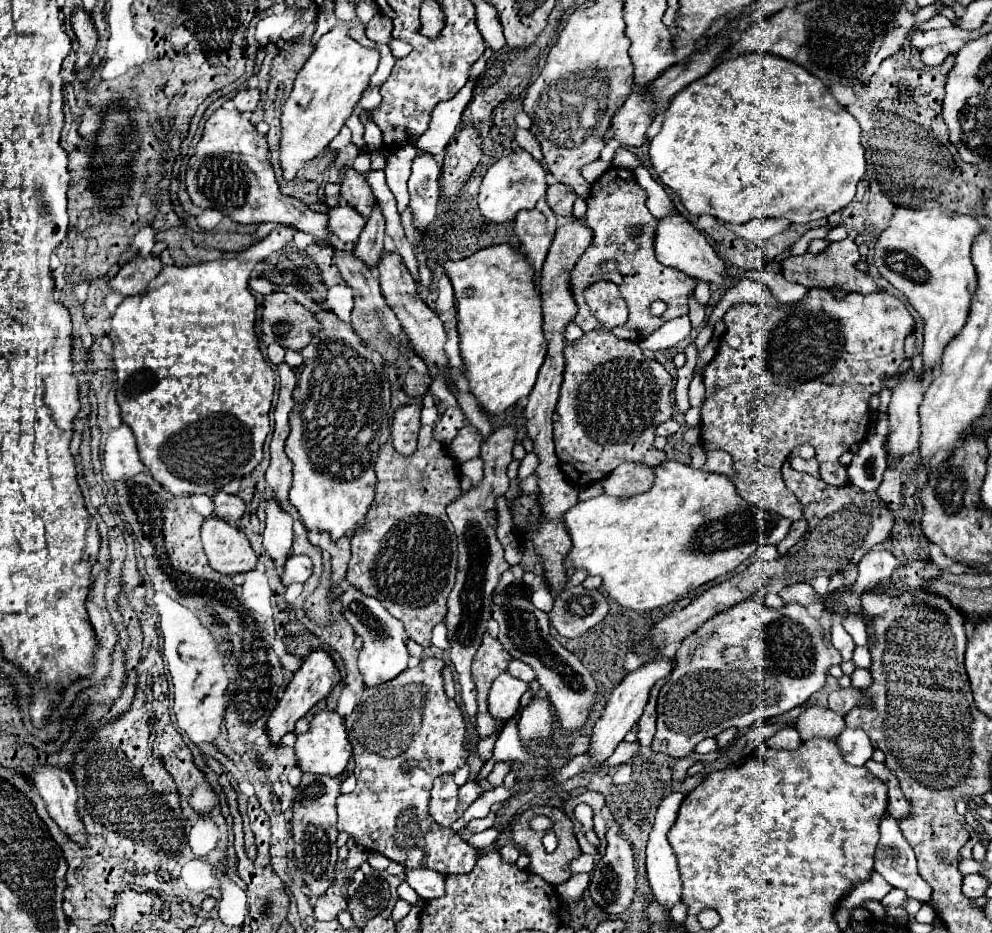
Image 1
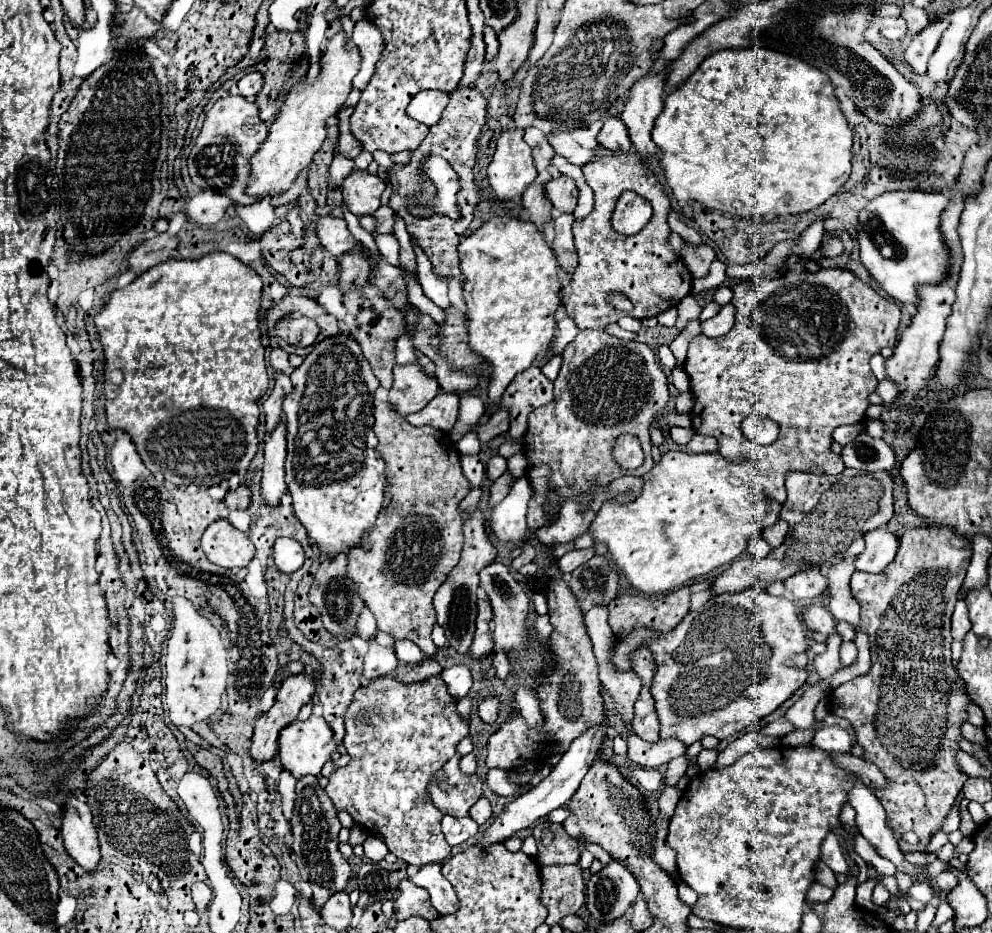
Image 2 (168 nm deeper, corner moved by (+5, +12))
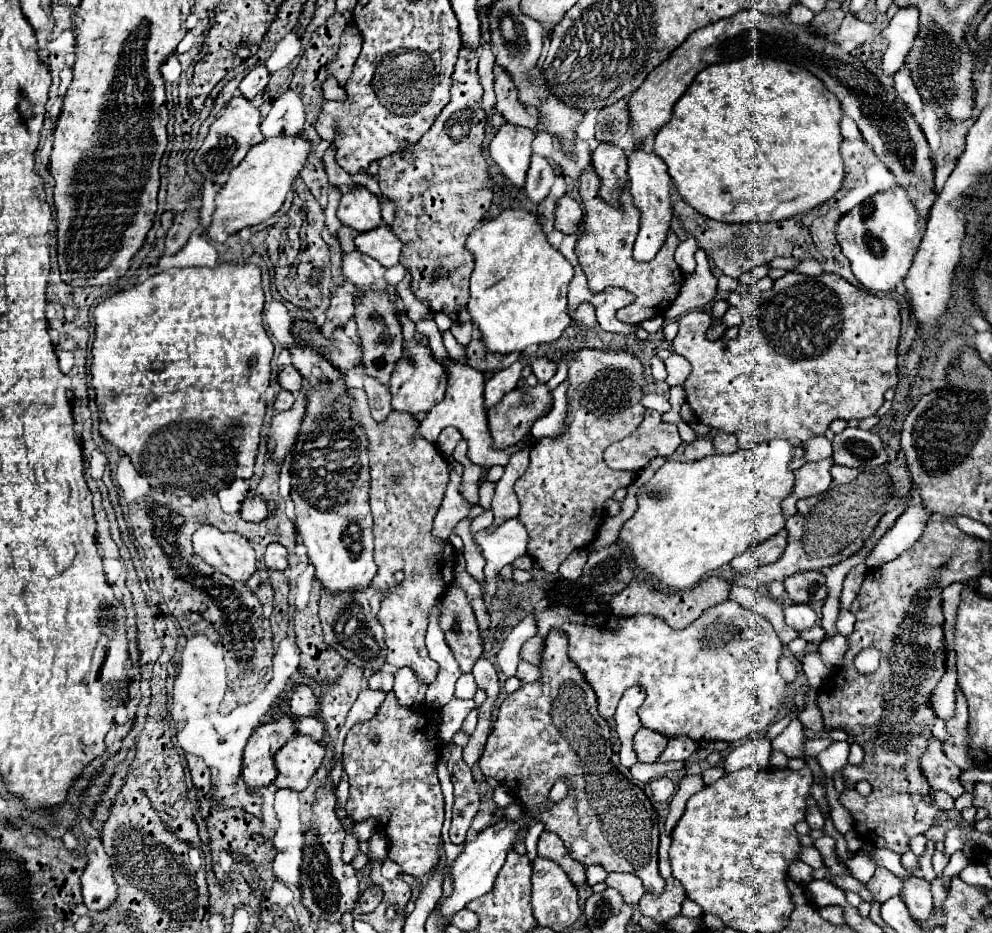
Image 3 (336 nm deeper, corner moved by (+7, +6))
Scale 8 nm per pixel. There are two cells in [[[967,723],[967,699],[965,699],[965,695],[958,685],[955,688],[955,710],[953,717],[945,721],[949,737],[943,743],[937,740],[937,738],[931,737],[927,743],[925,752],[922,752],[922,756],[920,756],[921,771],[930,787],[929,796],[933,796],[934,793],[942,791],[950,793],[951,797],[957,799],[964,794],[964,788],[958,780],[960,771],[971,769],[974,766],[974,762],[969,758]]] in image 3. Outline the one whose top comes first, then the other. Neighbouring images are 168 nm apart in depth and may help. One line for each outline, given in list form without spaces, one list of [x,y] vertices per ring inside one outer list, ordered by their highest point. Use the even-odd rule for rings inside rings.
[[[959,685],[955,688],[955,710],[953,717],[945,721],[948,738],[941,747],[947,759],[959,767],[960,771],[971,769],[974,762],[969,758],[968,751],[968,704]]]
[[[931,737],[925,752],[920,756],[921,771],[929,783],[929,796],[942,791],[957,799],[964,794],[964,788],[958,780],[960,769],[952,760],[947,759],[941,745],[940,740]]]

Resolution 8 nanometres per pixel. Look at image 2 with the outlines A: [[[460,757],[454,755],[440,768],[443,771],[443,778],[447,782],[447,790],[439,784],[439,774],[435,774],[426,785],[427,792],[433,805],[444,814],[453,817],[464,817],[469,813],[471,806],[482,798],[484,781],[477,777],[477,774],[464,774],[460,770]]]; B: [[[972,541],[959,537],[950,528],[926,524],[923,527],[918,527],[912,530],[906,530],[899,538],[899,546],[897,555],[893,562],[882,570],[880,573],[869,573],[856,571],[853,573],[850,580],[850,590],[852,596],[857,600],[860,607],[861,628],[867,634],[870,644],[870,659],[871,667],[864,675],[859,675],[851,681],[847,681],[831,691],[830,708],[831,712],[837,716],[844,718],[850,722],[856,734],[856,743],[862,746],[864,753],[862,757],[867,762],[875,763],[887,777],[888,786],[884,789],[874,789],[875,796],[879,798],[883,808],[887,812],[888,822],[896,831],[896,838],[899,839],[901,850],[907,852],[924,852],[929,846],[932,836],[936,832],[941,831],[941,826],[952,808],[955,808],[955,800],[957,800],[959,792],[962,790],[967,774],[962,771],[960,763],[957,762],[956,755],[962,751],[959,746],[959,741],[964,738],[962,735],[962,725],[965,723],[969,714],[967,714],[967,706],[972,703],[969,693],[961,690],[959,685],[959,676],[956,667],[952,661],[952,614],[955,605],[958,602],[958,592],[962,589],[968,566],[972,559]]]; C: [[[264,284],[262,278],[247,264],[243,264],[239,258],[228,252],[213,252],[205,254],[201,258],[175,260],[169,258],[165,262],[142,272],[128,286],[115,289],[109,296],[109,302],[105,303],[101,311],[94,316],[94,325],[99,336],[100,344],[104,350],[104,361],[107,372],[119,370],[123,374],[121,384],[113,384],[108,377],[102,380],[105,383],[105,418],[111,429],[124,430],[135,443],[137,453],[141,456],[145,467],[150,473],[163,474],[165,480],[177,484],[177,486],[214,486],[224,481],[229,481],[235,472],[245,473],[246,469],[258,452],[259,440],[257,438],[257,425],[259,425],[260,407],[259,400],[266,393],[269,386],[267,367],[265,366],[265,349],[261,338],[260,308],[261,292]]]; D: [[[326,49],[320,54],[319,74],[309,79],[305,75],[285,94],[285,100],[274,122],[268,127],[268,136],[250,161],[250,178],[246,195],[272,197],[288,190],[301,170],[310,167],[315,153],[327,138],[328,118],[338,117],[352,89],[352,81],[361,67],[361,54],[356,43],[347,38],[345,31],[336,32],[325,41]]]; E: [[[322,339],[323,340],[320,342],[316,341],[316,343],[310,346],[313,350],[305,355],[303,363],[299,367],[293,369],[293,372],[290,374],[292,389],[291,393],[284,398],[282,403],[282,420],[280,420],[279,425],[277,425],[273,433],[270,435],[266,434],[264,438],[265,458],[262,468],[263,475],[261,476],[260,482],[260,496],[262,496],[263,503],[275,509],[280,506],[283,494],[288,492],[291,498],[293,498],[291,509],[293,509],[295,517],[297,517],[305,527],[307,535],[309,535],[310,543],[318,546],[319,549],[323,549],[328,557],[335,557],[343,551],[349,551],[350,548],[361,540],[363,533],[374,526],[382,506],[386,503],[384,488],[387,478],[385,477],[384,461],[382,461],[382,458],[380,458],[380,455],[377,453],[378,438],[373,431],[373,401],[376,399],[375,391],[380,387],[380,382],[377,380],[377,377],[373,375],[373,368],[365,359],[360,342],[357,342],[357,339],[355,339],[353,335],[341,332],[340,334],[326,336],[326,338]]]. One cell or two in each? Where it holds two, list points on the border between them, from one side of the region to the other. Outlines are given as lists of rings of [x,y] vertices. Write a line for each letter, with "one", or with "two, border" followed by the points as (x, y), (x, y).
A: one
B: one
C: one
D: one
E: two, border (283, 418), (286, 451), (283, 465), (285, 468), (284, 481), (288, 491)

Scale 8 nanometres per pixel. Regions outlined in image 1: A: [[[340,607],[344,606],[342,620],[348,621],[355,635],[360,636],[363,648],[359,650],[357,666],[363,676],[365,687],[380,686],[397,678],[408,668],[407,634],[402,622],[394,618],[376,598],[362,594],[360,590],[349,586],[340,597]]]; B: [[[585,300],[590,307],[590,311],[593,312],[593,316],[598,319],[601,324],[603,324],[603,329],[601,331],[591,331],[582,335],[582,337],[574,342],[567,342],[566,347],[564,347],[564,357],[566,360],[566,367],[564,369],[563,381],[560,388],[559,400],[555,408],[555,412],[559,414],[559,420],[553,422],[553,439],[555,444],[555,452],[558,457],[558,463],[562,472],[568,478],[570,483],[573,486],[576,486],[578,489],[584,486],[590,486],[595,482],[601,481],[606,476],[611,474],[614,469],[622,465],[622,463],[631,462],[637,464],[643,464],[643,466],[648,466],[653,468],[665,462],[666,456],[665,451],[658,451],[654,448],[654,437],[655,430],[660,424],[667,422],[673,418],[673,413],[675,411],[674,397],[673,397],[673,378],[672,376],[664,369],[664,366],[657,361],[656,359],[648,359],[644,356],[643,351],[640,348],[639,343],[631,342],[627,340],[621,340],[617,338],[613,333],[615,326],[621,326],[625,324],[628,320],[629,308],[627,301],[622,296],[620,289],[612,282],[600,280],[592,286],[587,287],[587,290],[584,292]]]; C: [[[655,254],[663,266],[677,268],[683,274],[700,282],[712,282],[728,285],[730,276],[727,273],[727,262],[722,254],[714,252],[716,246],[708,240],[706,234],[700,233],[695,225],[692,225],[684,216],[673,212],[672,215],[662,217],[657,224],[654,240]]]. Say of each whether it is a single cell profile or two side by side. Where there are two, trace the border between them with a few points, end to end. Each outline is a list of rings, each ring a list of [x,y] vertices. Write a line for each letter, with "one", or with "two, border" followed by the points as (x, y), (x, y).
A: one
B: one
C: one

